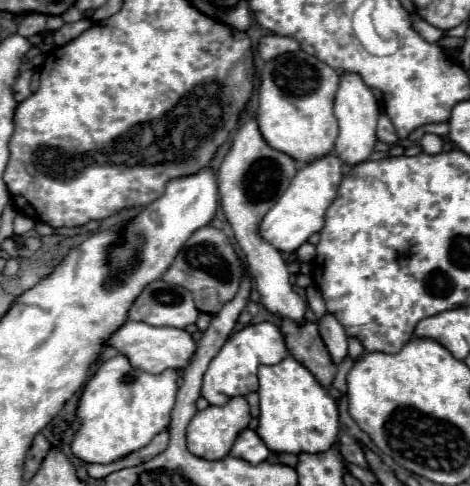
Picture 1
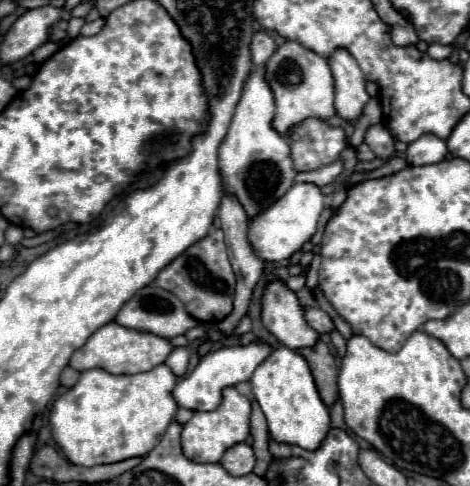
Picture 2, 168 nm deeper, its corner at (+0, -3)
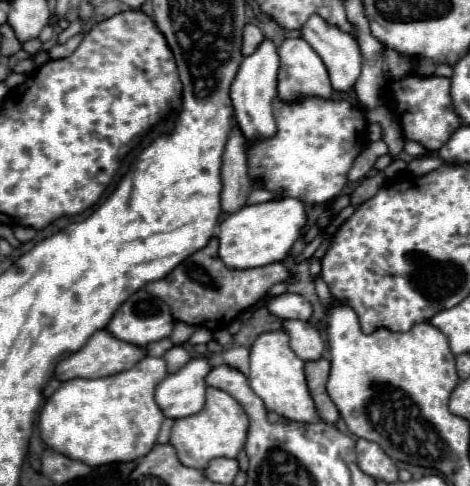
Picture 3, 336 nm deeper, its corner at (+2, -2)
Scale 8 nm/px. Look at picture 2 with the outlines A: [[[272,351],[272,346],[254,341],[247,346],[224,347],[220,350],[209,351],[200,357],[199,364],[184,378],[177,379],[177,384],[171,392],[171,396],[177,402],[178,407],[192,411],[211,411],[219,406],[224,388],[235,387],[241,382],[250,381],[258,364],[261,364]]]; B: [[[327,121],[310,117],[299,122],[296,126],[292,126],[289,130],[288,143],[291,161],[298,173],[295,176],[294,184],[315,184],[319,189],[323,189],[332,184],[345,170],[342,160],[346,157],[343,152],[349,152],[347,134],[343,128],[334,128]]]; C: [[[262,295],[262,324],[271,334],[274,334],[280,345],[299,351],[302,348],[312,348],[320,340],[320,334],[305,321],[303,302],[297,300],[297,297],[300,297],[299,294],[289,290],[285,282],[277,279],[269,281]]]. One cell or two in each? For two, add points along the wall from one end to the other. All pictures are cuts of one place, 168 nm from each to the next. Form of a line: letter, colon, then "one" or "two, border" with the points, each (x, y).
A: one
B: two, border (341, 161), (332, 161), (316, 169), (300, 171), (298, 173)
C: one

